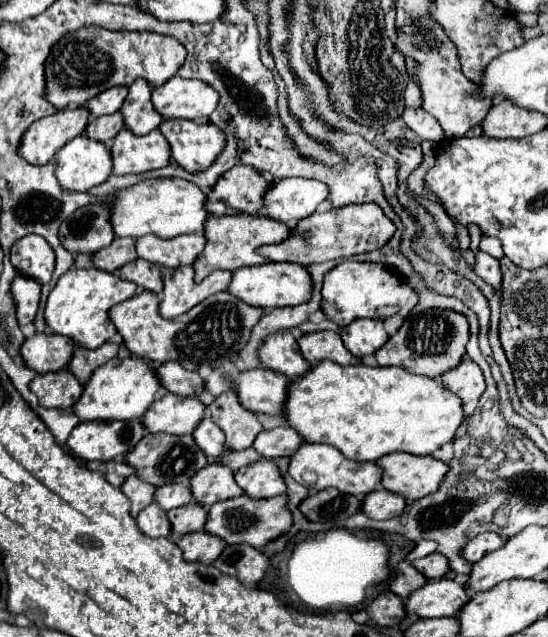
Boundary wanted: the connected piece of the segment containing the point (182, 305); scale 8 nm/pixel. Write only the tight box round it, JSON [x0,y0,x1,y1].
[159,267,231,319]

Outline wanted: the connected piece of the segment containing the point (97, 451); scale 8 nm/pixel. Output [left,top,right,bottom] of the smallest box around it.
[67,419,145,461]

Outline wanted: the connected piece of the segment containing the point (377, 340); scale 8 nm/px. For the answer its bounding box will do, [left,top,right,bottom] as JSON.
[339,319,389,359]

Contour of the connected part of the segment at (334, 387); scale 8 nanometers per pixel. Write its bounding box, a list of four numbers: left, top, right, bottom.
[283,361,463,461]

